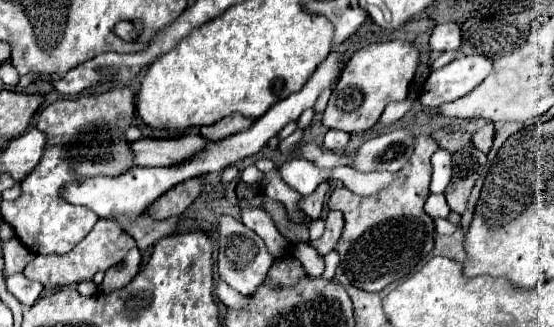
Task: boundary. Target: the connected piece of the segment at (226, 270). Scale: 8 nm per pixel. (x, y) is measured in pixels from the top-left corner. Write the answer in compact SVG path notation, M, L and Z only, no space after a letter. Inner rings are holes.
M219 215L217 217L217 245L219 245L219 277L227 281L233 289L237 289L241 295L249 295L255 291L257 285L261 285L273 265L273 255L267 251L263 239L255 235L251 229L247 229L239 219L231 215Z

